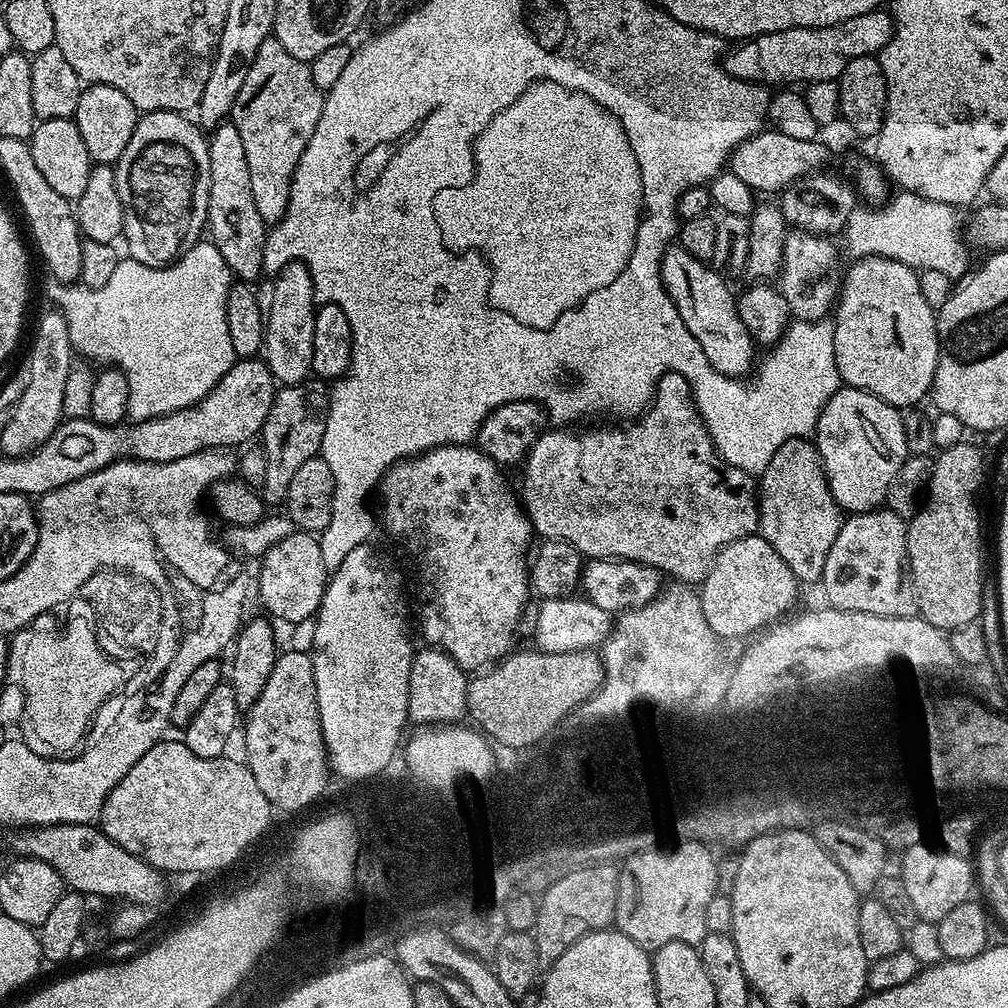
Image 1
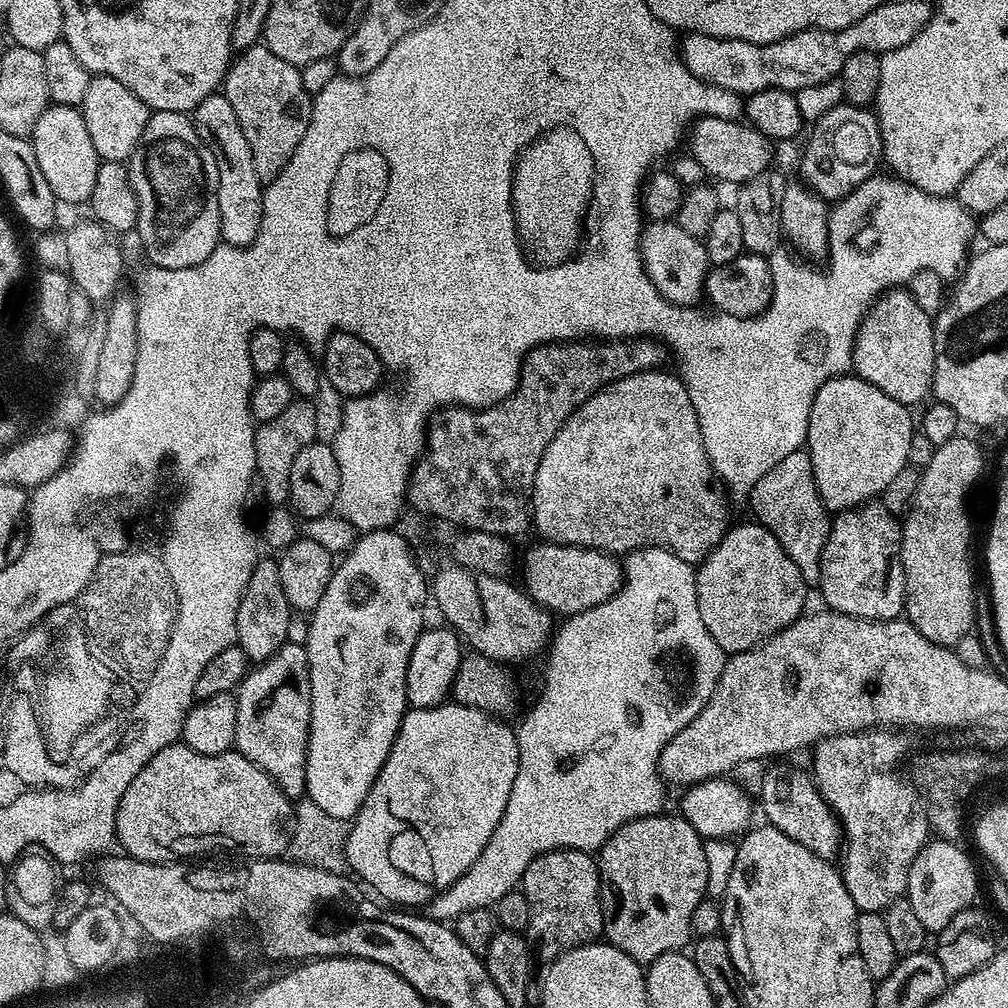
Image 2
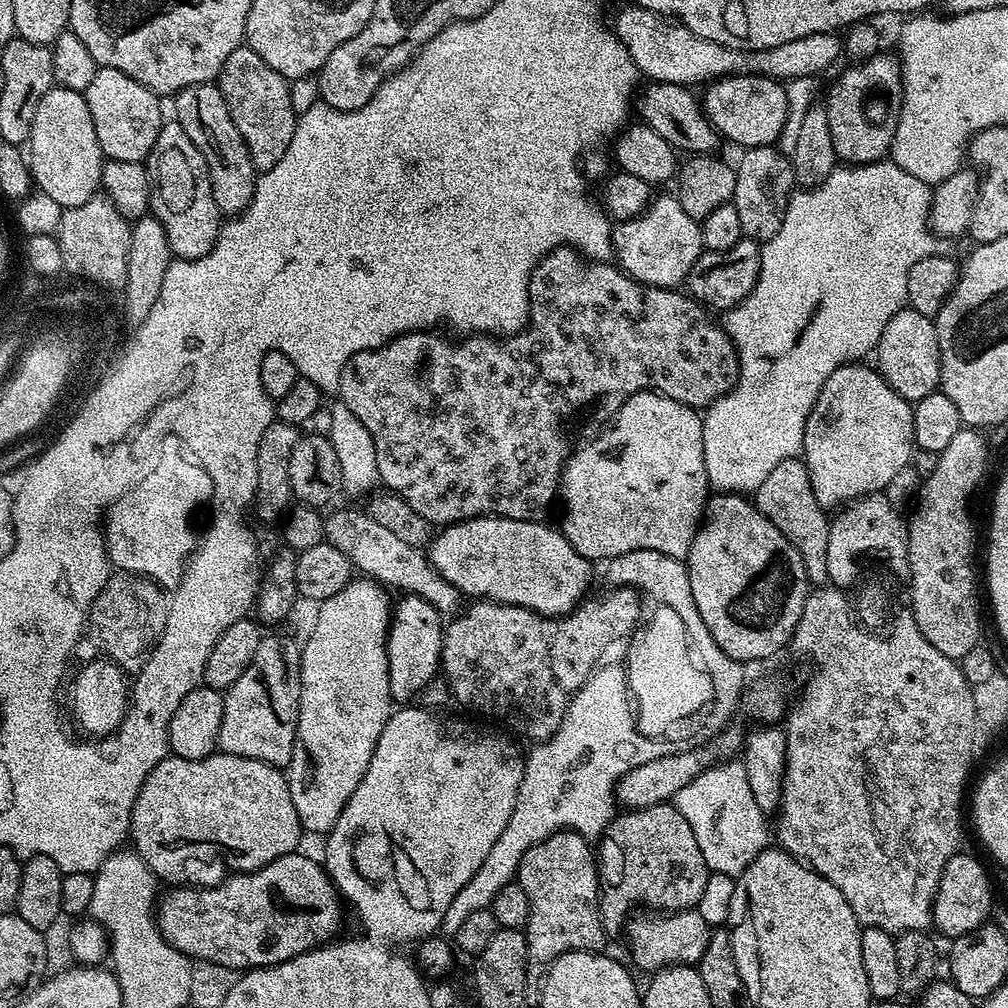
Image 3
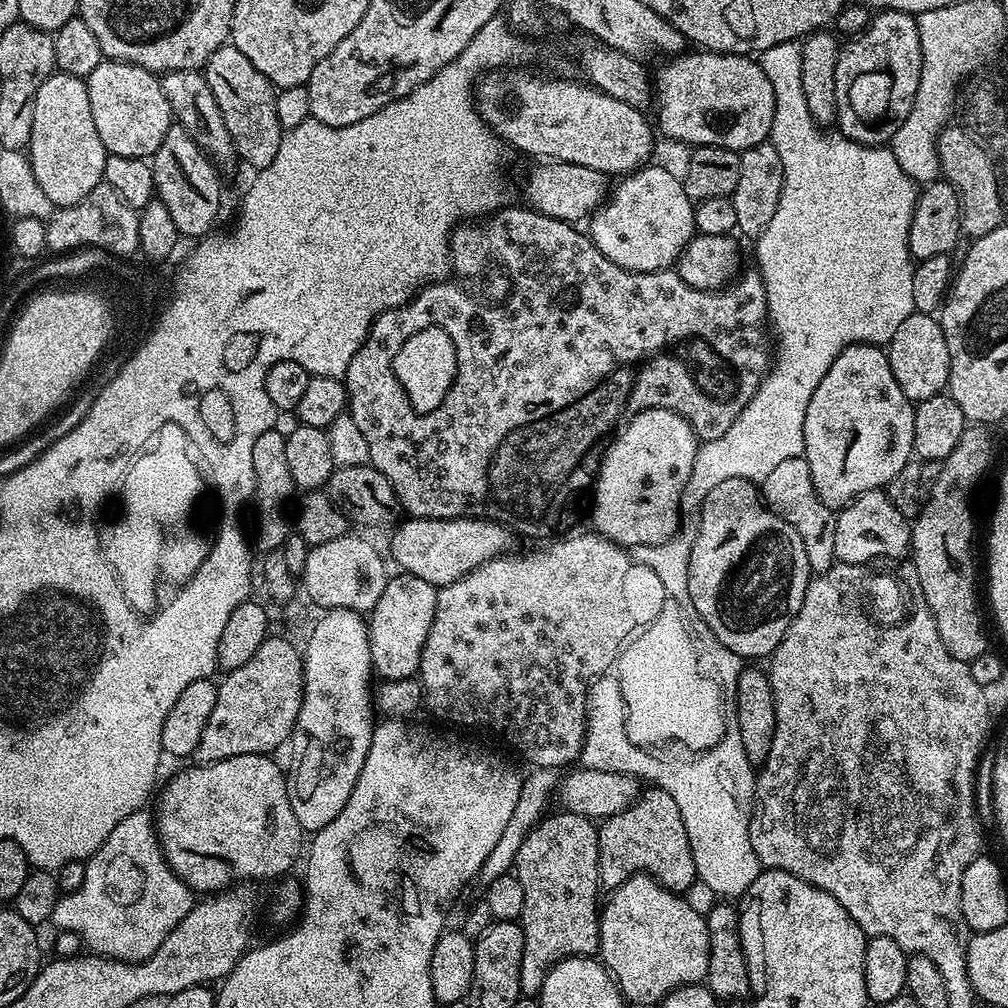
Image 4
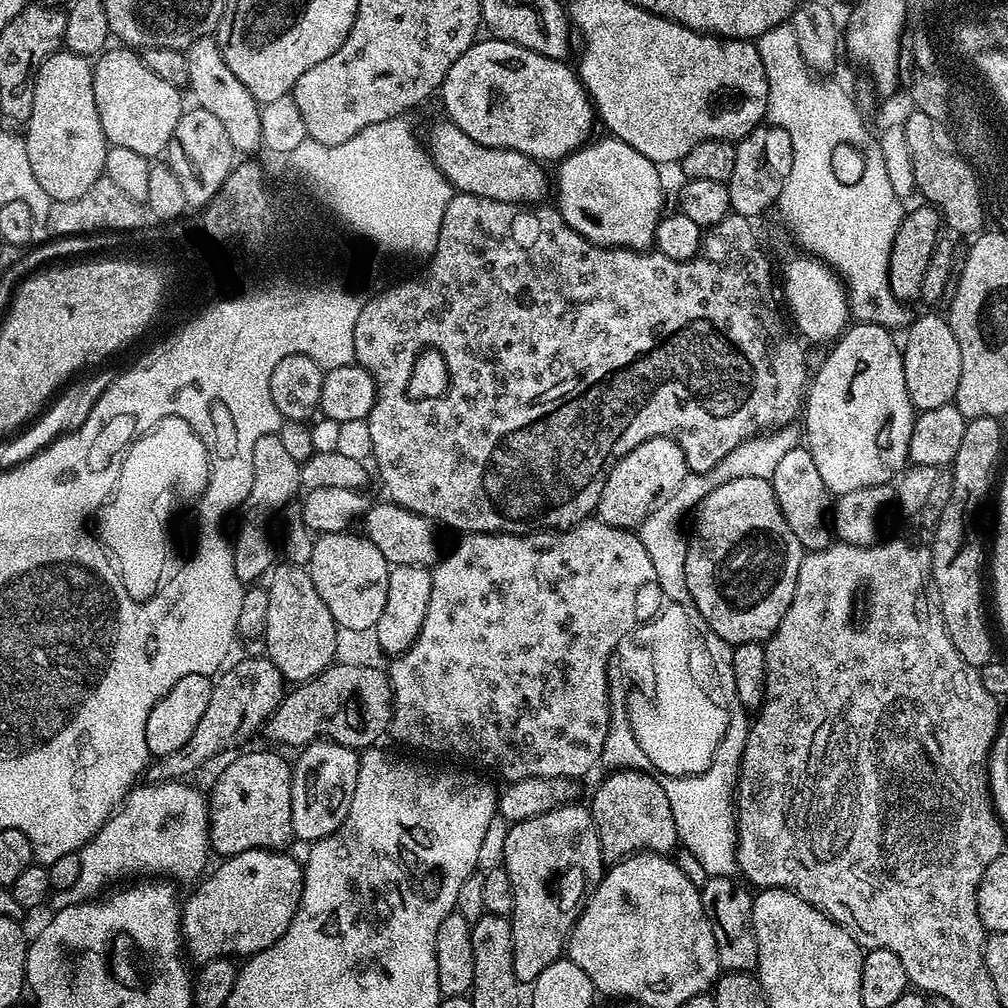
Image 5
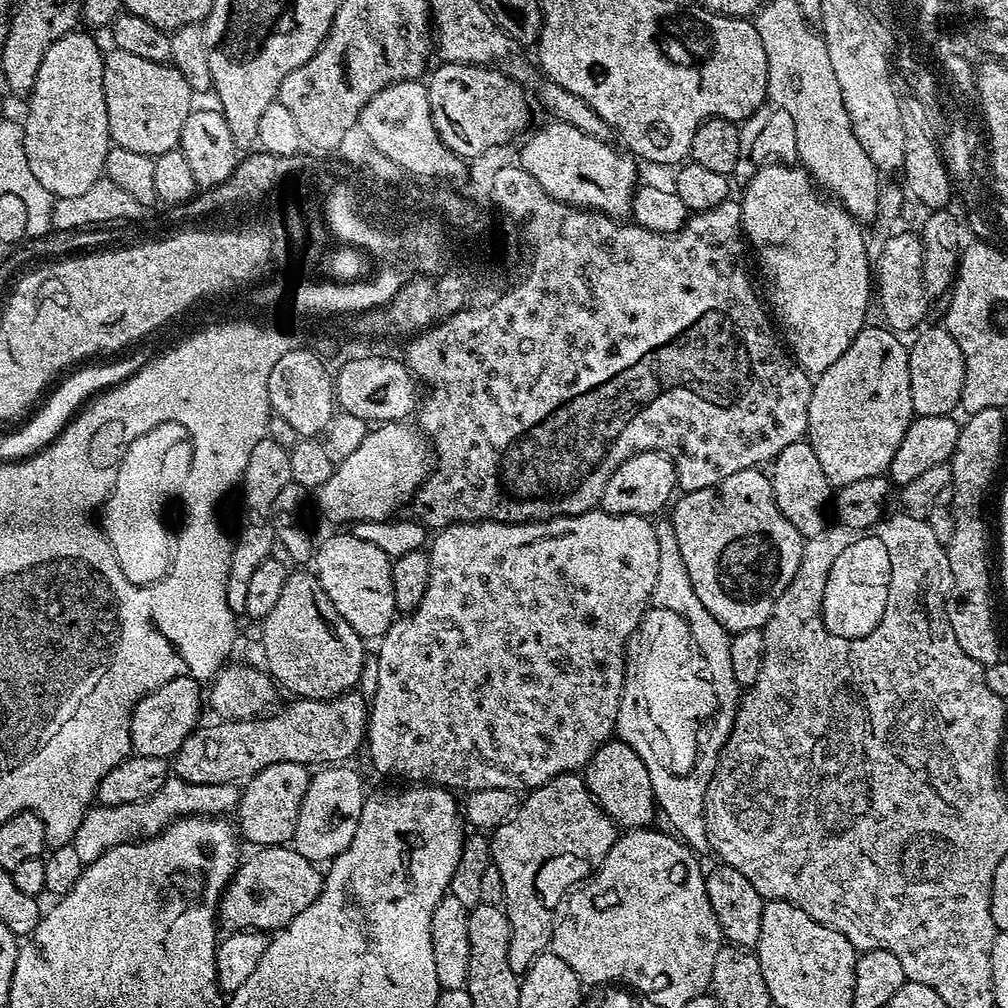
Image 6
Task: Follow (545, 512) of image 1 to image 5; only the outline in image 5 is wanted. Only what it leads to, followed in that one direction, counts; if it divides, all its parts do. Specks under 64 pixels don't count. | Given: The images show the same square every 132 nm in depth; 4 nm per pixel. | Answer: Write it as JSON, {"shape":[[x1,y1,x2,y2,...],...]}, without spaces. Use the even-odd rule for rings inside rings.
{"shape":[[655,436,642,446,630,450,610,470,606,478,606,486,602,486,600,501,595,510,595,515,604,524,615,528,639,529,644,519,651,514,689,475,688,463,684,452,674,441,665,436]]}

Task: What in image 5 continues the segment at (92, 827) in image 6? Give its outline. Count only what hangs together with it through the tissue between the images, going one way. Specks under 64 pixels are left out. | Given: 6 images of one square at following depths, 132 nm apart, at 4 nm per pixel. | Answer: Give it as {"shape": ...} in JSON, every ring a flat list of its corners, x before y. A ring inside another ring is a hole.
{"shape":[[182,780,142,785,133,787,123,805,80,849,81,873,78,881,69,889,49,897,48,904,53,911,95,899,110,886,110,882,130,874,161,876,188,886,205,875,208,852,210,856,208,828,211,820,207,795]]}

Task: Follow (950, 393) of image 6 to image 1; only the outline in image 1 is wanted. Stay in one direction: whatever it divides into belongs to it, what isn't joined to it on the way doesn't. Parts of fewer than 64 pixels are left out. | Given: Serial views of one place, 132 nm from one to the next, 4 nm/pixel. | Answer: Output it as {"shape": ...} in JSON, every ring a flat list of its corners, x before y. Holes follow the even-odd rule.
{"shape":[[861,256,855,261,856,265,852,269,845,271,842,276,840,294,834,305,834,362,838,362,838,374,841,381,849,388,857,388,863,392,874,394,882,398,887,404,892,404,901,410,911,409,920,399,927,397,932,390,932,379,936,373,936,367,940,358,940,336,936,332,937,313,922,298,920,289,920,277,917,269,906,266,897,260,891,260,885,256]]}

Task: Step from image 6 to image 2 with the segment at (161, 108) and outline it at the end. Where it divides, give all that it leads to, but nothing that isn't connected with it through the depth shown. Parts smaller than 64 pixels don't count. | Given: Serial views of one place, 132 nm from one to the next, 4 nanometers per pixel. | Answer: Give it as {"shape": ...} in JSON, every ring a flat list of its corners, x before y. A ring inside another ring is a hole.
{"shape":[[93,76,90,86,86,86,86,98,78,105,82,118,86,122,86,130,90,133,90,142,94,142,94,150,101,160,132,159,132,152,142,138,142,130,146,130,146,122,150,109,142,98,130,94,122,82,109,76]]}

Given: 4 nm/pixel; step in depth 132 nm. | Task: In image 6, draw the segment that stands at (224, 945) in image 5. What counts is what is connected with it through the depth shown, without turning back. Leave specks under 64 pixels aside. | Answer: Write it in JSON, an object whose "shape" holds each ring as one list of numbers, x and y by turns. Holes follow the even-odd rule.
{"shape":[[267,845,257,849,236,869,231,882,221,893,218,920,229,931,276,932,285,928,318,898,326,886,319,868,313,861,302,858,287,845]]}

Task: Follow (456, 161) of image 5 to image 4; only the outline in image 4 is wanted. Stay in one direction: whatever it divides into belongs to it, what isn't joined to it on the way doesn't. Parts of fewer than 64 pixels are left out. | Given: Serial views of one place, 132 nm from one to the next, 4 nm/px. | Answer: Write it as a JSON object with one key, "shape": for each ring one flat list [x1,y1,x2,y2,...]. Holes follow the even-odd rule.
{"shape":[[536,162,524,180,524,196,535,211,550,218,569,222,587,221,592,213,597,212,610,195,610,180,590,166,561,164,559,162]]}

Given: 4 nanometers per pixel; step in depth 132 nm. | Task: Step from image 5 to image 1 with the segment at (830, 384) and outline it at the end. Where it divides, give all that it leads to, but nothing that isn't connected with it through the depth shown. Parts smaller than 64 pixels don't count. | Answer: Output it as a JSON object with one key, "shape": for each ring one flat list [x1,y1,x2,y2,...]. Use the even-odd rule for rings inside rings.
{"shape":[[842,386,836,391,835,394,829,398,826,402,826,406,820,412,820,417,816,423,816,431,814,433,814,443,816,449,820,451,820,457,824,463,824,472,828,475,828,485,830,490,834,494,834,498,839,502,841,509,845,513,855,514,858,512,870,512,874,508,881,507,884,504,886,494,890,490,890,482,894,482,894,474,898,474,898,470,902,470,905,460,908,459,910,453,906,446,906,434,904,433,904,416,902,415,901,409,896,408,892,404,887,404,882,398,878,398,874,394,869,392,863,392,857,388,849,388]]}

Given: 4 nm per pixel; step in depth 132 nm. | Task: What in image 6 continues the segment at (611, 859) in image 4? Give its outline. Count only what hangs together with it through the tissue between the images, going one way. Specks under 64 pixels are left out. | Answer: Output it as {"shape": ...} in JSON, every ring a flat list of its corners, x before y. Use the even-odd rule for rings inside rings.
{"shape":[[613,738,607,740,598,751,590,758,590,762,584,765,582,775,590,794,602,806,602,810,621,829,631,830,633,828,647,828,653,823,652,819,658,816,658,805,654,786,650,782,650,770,646,770,646,762,638,758,636,751,622,739]]}

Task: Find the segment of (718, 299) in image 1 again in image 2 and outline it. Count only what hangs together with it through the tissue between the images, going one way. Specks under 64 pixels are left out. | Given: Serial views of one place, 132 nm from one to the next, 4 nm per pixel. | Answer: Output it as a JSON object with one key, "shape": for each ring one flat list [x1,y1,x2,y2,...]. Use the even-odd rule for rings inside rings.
{"shape":[[675,219,653,220,641,231,640,257,650,282,654,282,654,286,672,304,690,308,699,301,696,299,704,296,704,280,710,271,704,241,694,234,686,234]]}

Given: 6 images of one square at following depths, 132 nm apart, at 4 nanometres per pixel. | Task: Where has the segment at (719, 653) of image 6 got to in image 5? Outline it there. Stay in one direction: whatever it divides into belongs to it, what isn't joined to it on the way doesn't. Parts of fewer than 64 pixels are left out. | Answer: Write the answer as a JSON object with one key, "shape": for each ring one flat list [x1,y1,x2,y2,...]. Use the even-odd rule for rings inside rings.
{"shape":[[780,426,767,434,754,436,751,440,742,442,734,450,730,450,730,454,726,454,726,458,722,458,722,462,718,462,718,466,714,466,710,471,693,472,685,476,684,481,678,486,678,490,674,490,674,494,670,494,670,498,666,498,666,502,662,502,662,506,654,509,639,526,640,541,646,554,650,554,650,563,654,566,654,574,658,574,658,582,660,589,664,592,665,601,673,599,685,605,693,624,700,628,700,634,705,640,708,640,710,650,724,652,730,645,722,638,718,638,718,634,714,634,714,630,710,630,710,626,702,618,702,614,698,614,698,606,694,606,694,602,690,598,690,590,686,590,688,540,685,533,684,536,680,533,680,519,683,518,684,512,690,511,689,513,691,513,699,506,715,488,734,478,749,476,750,478,771,480,774,470,778,467,778,462,786,454,786,450,797,447,797,444,796,432,792,426]]}

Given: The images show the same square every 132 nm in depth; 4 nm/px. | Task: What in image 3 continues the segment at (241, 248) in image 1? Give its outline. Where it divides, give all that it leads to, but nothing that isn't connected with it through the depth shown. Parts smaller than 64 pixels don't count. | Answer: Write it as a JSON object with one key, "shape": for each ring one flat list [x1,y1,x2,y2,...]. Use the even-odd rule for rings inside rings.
{"shape":[[215,83,190,86,176,93,175,123,186,130,186,138,198,146,202,158,210,174,210,186,214,194,214,202,225,217,235,218,250,206,252,195,256,189,257,171,252,165,250,150,238,134,238,126,234,126,234,118,230,118,230,110,226,106,226,98]]}

